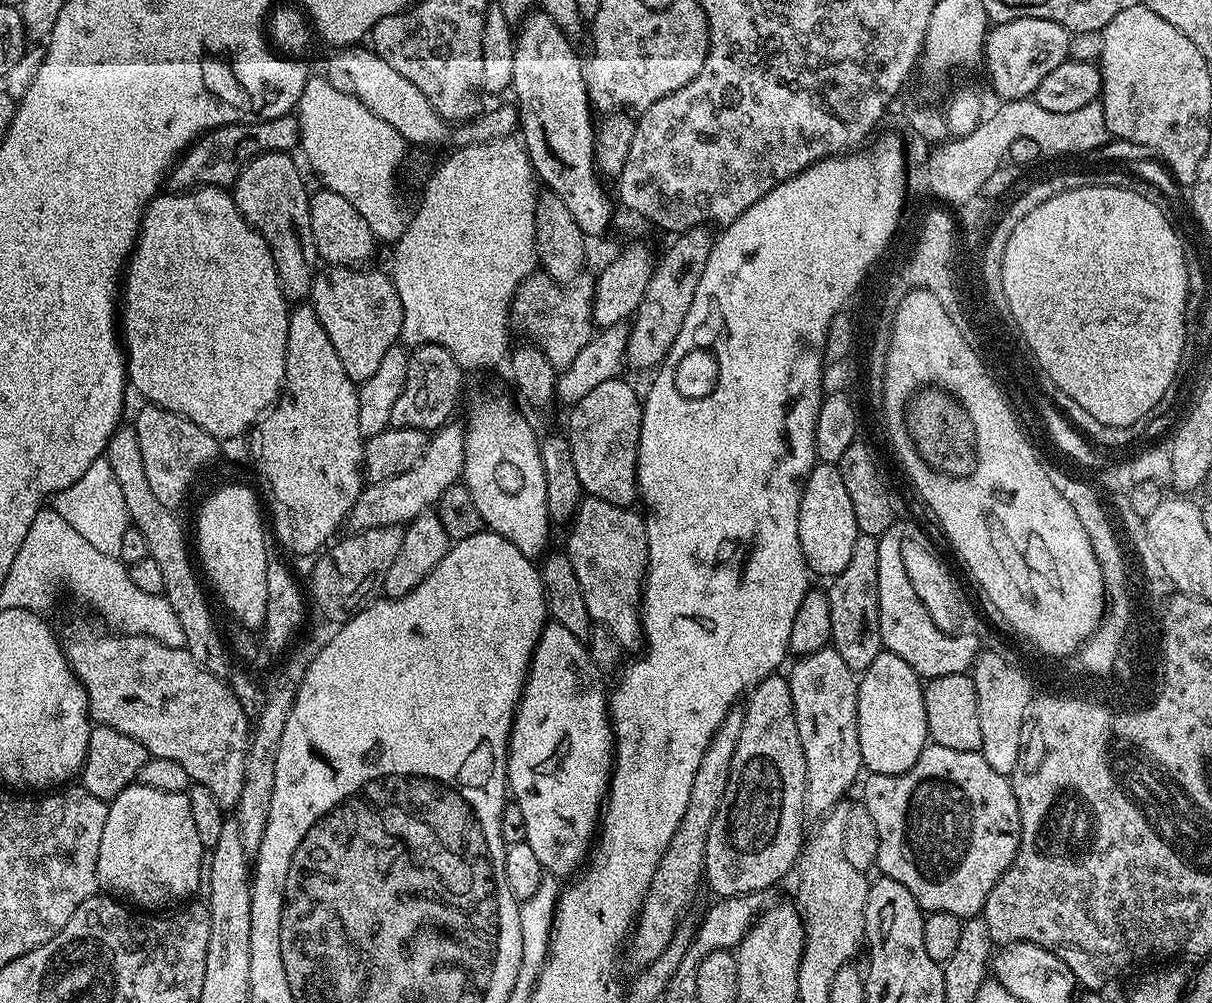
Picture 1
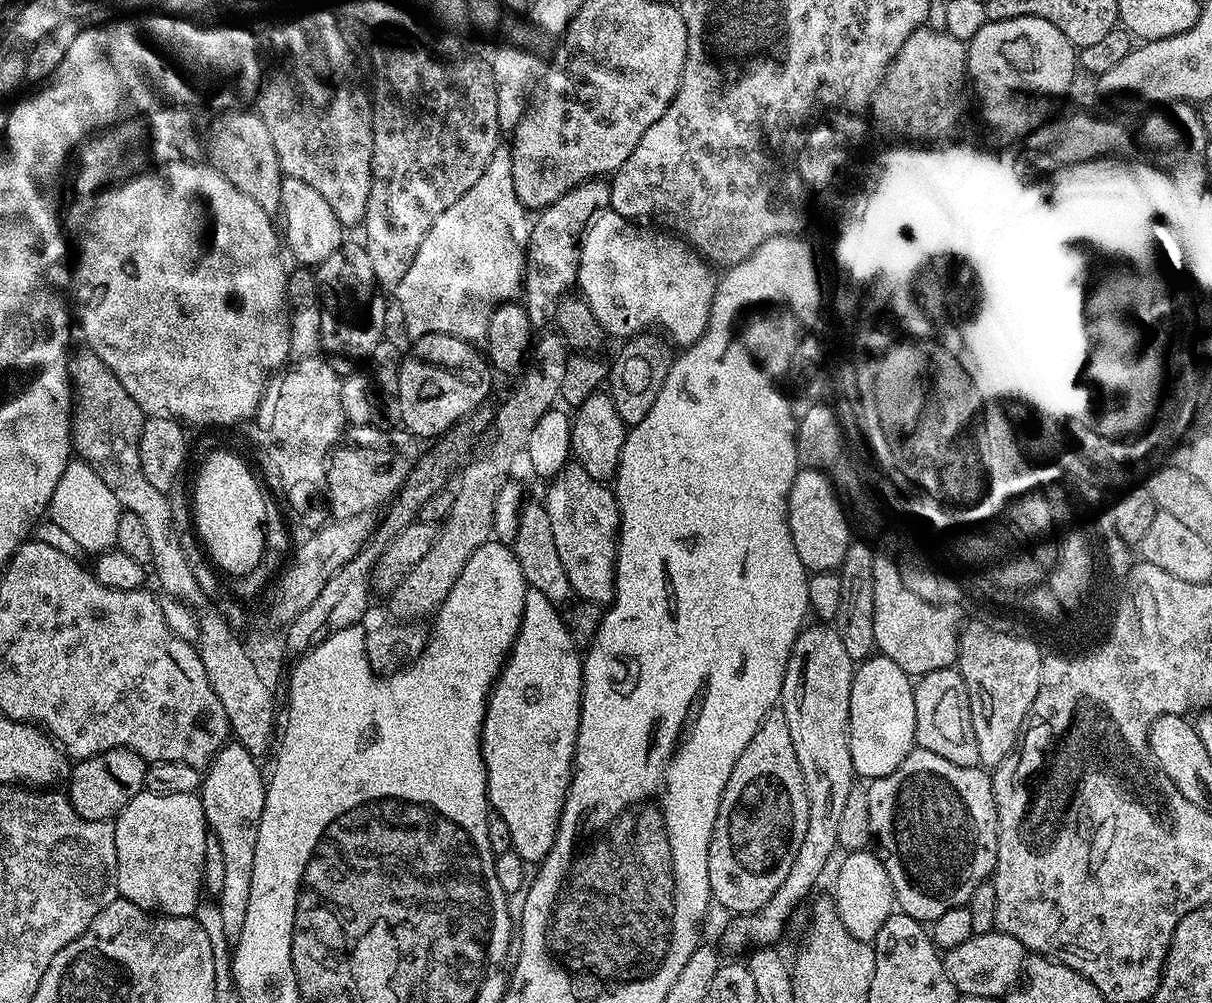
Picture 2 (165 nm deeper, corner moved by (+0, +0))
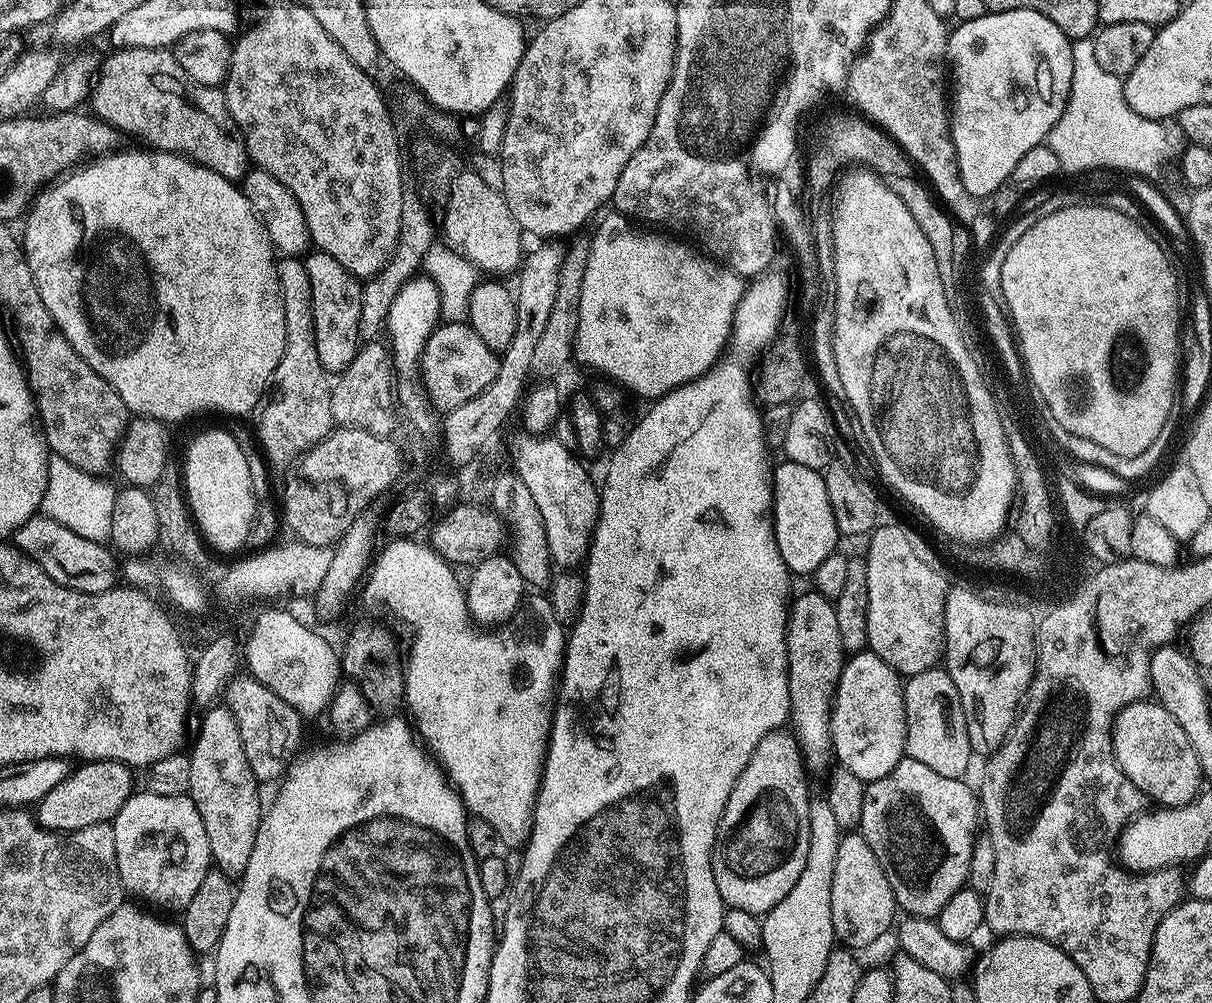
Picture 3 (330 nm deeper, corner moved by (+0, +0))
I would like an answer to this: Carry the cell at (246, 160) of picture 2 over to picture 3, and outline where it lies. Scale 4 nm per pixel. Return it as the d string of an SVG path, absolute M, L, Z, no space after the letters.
M122 48L109 51L108 54L100 68L100 77L97 75L91 85L91 115L115 128L125 137L137 136L138 139L145 140L149 149L186 156L195 164L214 170L214 174L222 174L222 178L233 182L243 181L244 173L250 167L248 151L240 127L234 122L226 106L226 98L219 87L198 84L192 80L190 74L186 74L186 70L178 62L175 51L168 48Z

